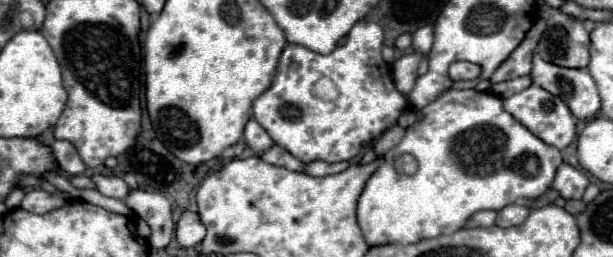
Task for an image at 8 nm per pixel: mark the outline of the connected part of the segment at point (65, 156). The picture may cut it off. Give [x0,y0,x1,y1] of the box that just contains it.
[51,140,85,176]

